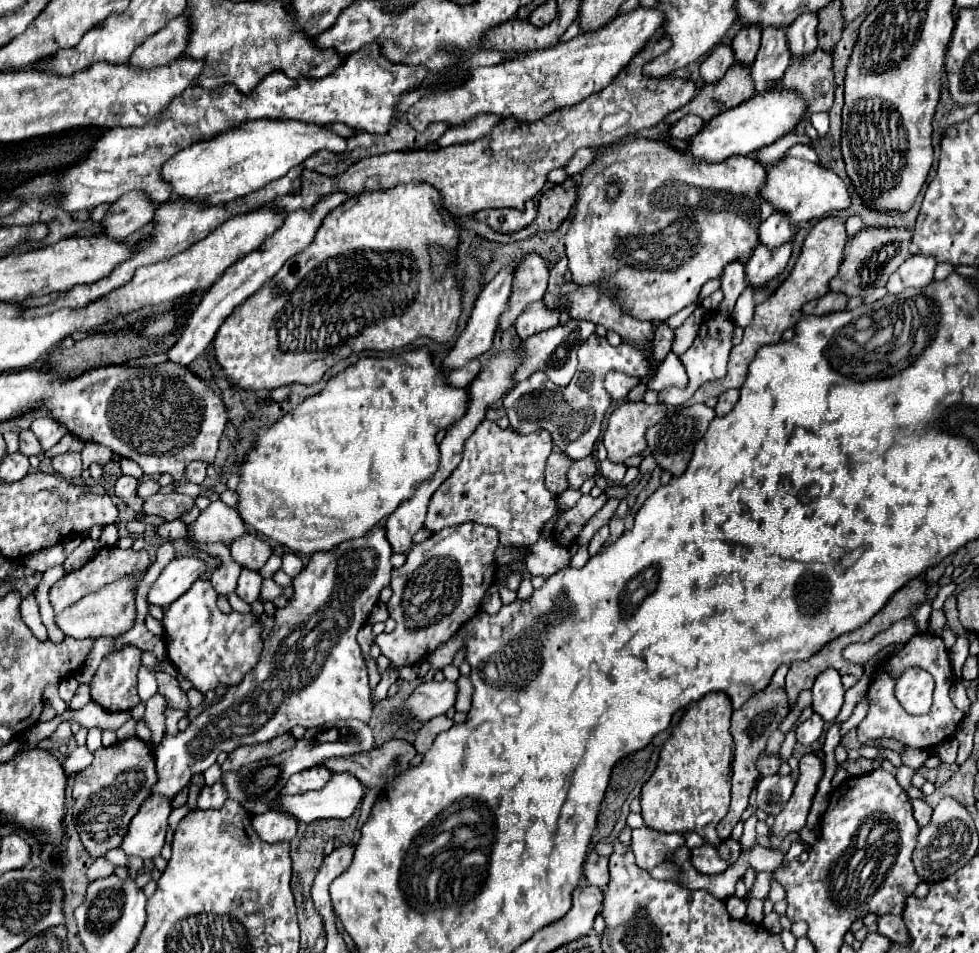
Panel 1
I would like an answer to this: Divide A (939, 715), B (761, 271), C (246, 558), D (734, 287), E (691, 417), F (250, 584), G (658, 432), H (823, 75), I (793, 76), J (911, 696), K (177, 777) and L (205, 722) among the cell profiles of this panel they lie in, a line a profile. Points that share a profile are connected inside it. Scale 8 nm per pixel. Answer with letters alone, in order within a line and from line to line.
A
B
C
D
E G
F
H I
J
K L

